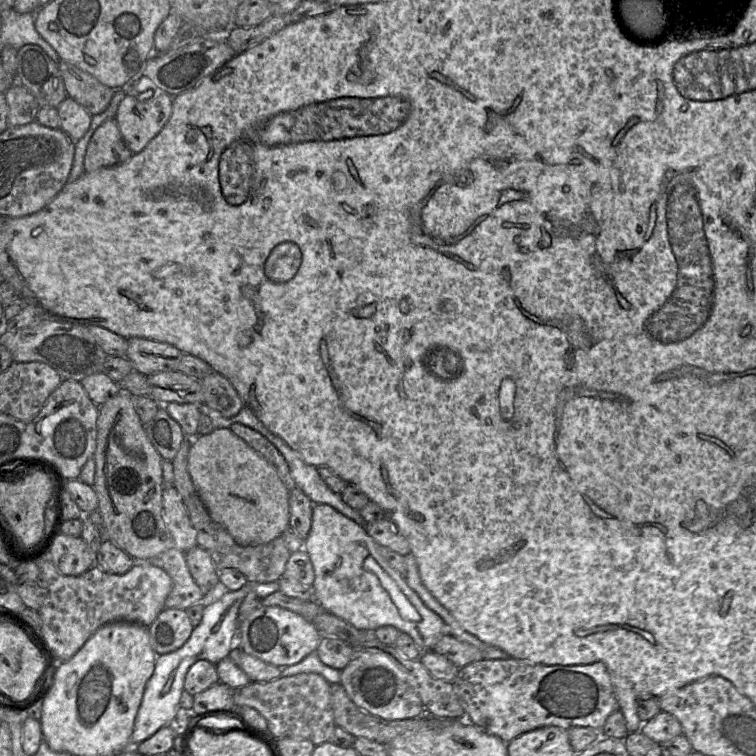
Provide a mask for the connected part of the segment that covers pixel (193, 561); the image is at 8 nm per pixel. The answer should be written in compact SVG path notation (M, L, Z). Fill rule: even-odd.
M196 545L185 552L185 560L192 578L203 594L210 592L219 582L219 571L209 553Z

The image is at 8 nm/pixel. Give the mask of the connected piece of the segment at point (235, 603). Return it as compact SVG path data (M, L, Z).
M274 581L268 583L247 582L245 585L243 585L240 589L236 591L227 591L221 596L221 598L204 607L201 622L198 624L198 626L193 628L191 636L182 647L180 647L176 651L167 654L157 655L154 672L145 686L142 702L140 704L135 718L134 729L130 737L131 747L137 746L139 743L150 738L160 728L169 725L171 720L177 714L178 709L180 708L180 698L184 690L184 681L186 674L189 668L195 662L197 662L198 660L208 660L213 664L217 664L219 661L229 656L230 650L238 638L238 610L246 595L250 591L254 591L258 595L258 597L262 599L278 590L279 582Z

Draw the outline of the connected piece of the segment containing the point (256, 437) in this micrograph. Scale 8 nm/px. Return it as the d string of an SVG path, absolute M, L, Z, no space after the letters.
M233 423L229 428L274 466L288 490L291 491L297 487L286 460L269 440L258 431L241 423Z

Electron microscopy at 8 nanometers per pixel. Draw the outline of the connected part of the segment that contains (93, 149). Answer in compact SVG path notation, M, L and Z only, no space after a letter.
M115 118L103 122L93 133L85 154L84 171L92 172L127 161L132 156Z

